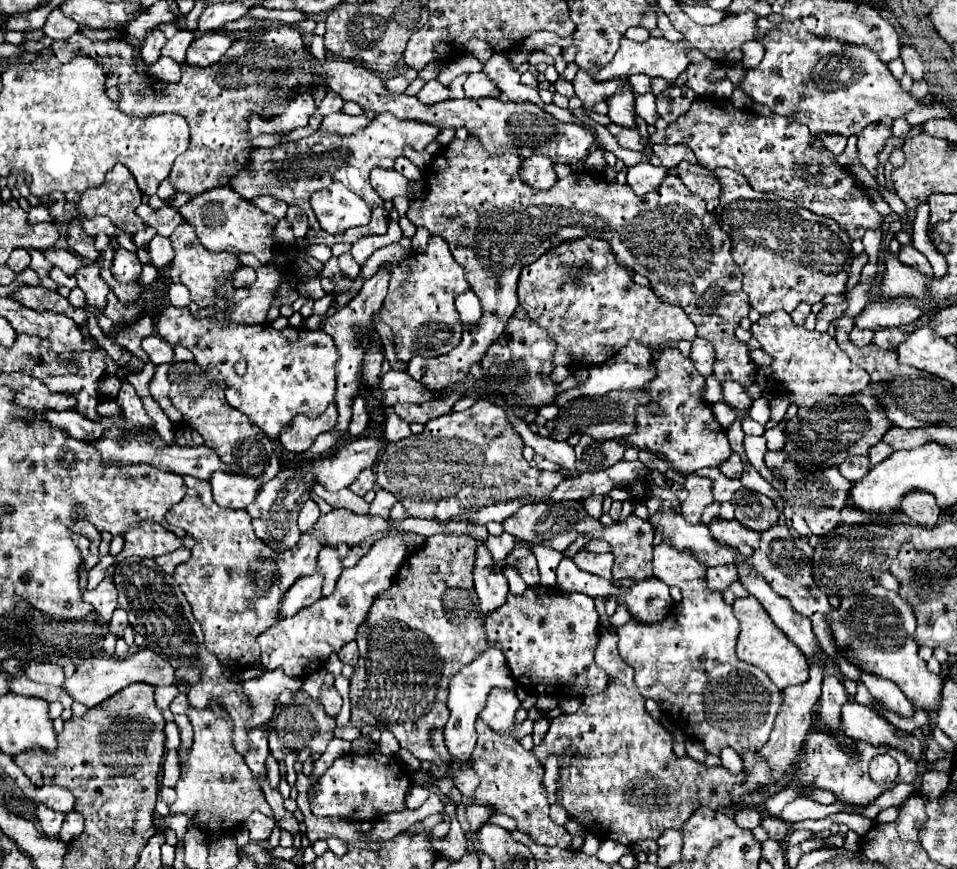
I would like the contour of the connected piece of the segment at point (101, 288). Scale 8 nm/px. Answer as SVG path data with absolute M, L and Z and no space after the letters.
M89 260L81 268L77 268L75 278L77 278L79 288L85 292L87 304L103 310L107 304L109 288L103 282L103 278L99 276L99 260Z

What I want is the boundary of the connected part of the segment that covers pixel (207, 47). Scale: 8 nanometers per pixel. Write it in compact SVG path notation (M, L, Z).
M203 34L201 38L197 38L189 50L187 50L187 64L191 66L199 66L199 68L207 68L215 62L219 62L219 58L227 52L227 48L233 44L233 38L229 36L221 36L221 34Z

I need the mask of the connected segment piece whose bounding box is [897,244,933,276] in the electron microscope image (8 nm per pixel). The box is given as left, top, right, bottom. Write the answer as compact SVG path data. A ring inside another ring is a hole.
M905 244L905 246L901 246L897 258L899 258L903 264L907 264L907 266L917 268L919 272L925 272L927 276L933 274L933 272L931 272L931 264L927 262L927 258L925 258L913 244Z

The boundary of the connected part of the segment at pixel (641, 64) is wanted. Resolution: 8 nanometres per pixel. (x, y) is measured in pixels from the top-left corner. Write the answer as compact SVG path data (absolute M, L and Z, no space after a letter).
M623 38L613 60L609 64L605 64L603 68L599 68L593 74L593 80L595 82L607 82L611 78L627 78L631 74L647 74L649 78L661 76L665 80L675 80L689 66L689 60L685 56L685 50L689 46L691 46L689 42L673 44L673 42L667 42L665 38L649 38L647 42L633 42L633 40Z

